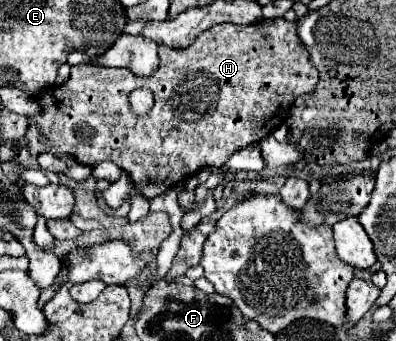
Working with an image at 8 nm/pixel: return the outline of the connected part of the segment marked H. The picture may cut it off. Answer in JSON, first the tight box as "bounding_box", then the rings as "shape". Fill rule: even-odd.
{"bounding_box":[26,17,318,199],"shape":[[[284,17],[280,19],[262,19],[258,23],[252,23],[252,25],[234,25],[234,23],[220,23],[220,25],[214,25],[210,29],[206,29],[204,33],[200,33],[200,37],[196,37],[196,41],[184,49],[170,49],[168,45],[162,45],[158,49],[158,55],[160,55],[160,65],[156,69],[156,73],[152,73],[152,77],[136,77],[132,75],[128,69],[110,69],[110,67],[100,67],[100,65],[74,65],[72,67],[72,73],[70,73],[70,79],[62,85],[52,85],[48,89],[42,89],[34,99],[36,103],[40,103],[40,113],[36,115],[28,115],[28,133],[26,133],[26,147],[32,155],[40,155],[40,153],[52,153],[54,157],[62,157],[64,153],[70,153],[76,157],[76,161],[84,163],[84,165],[90,165],[94,167],[96,163],[100,161],[112,161],[116,163],[122,171],[126,171],[130,175],[130,179],[134,181],[134,185],[138,187],[138,191],[142,195],[146,195],[148,199],[160,195],[160,193],[166,193],[172,185],[180,183],[186,179],[186,175],[194,175],[198,173],[202,167],[210,165],[210,167],[220,167],[224,165],[224,161],[238,149],[244,149],[252,143],[258,143],[260,139],[264,139],[270,131],[274,131],[280,123],[286,121],[288,117],[288,111],[294,103],[296,97],[304,95],[304,93],[310,93],[316,83],[318,83],[318,71],[316,67],[310,63],[310,57],[308,57],[308,51],[304,49],[304,43],[300,41],[298,33],[296,33],[296,23],[290,23],[286,21]],[[138,87],[148,87],[152,93],[154,93],[154,107],[148,115],[134,115],[128,107],[128,95],[130,91],[138,89]],[[38,137],[44,137],[44,141],[40,143]]]}

